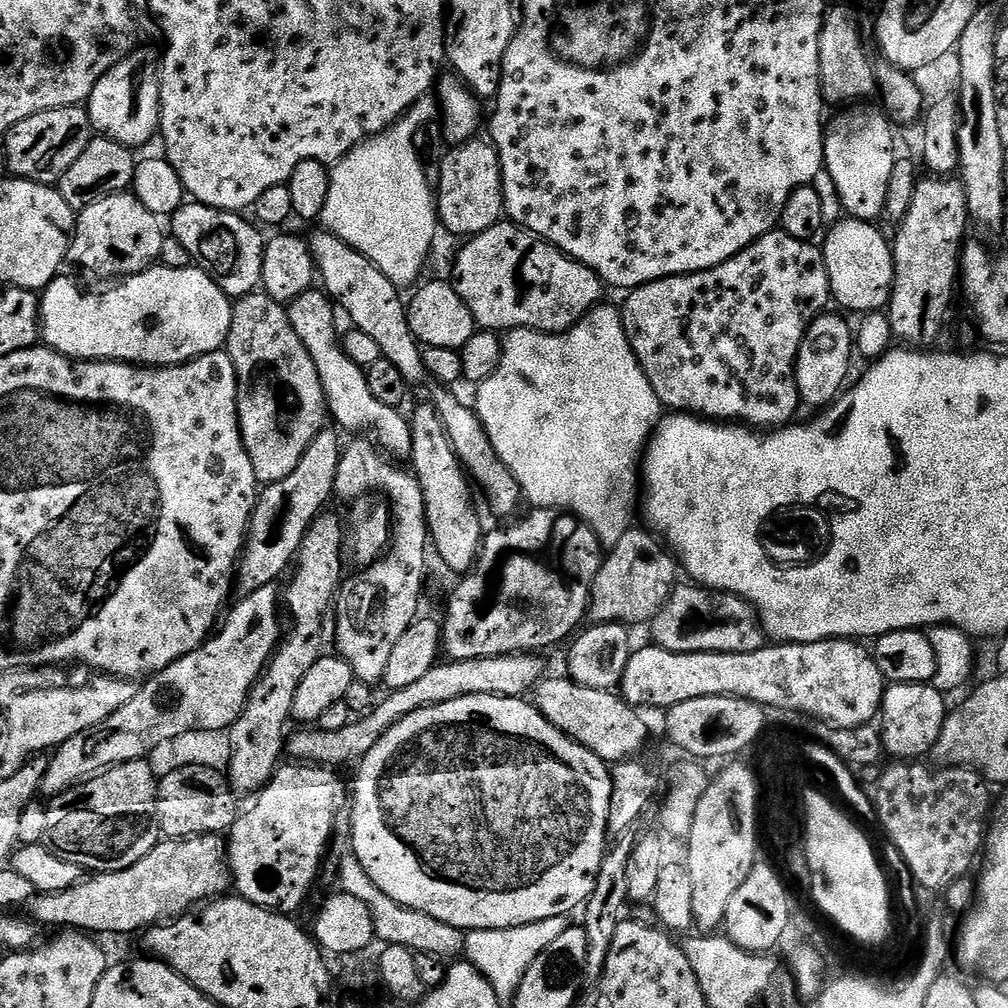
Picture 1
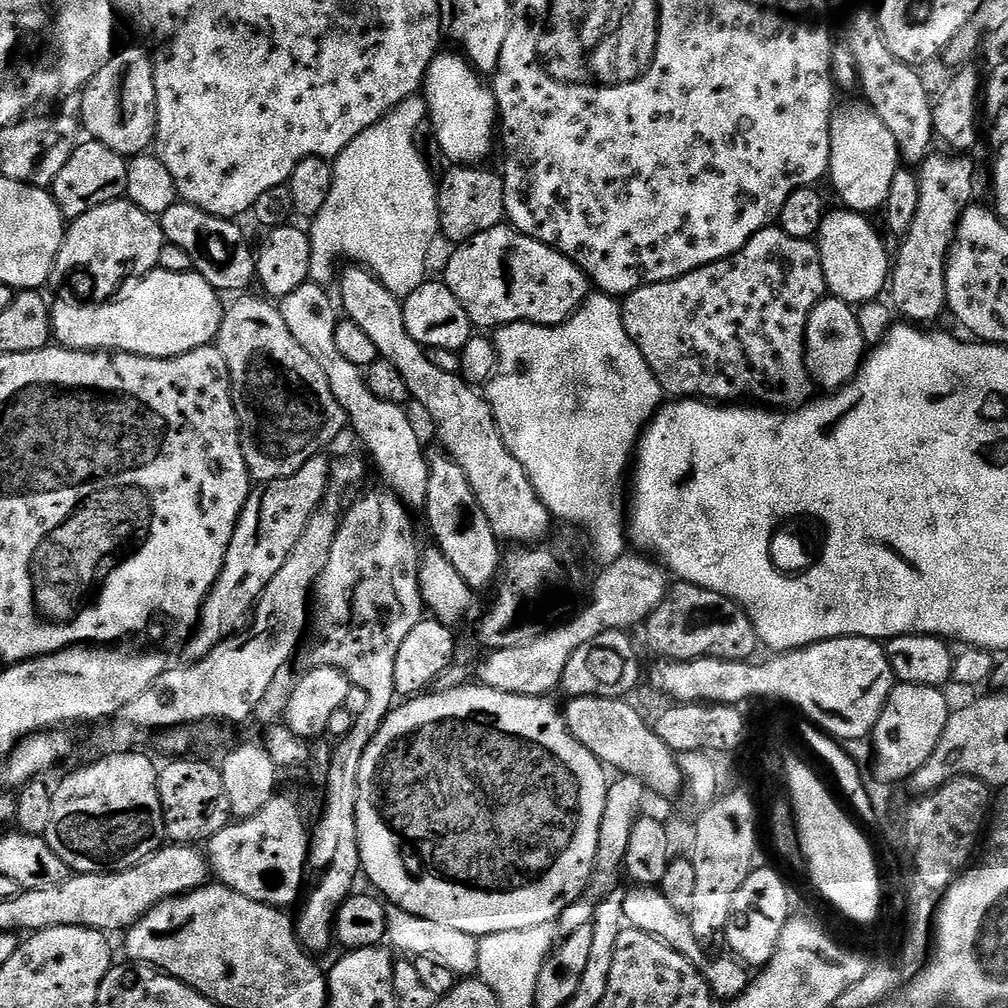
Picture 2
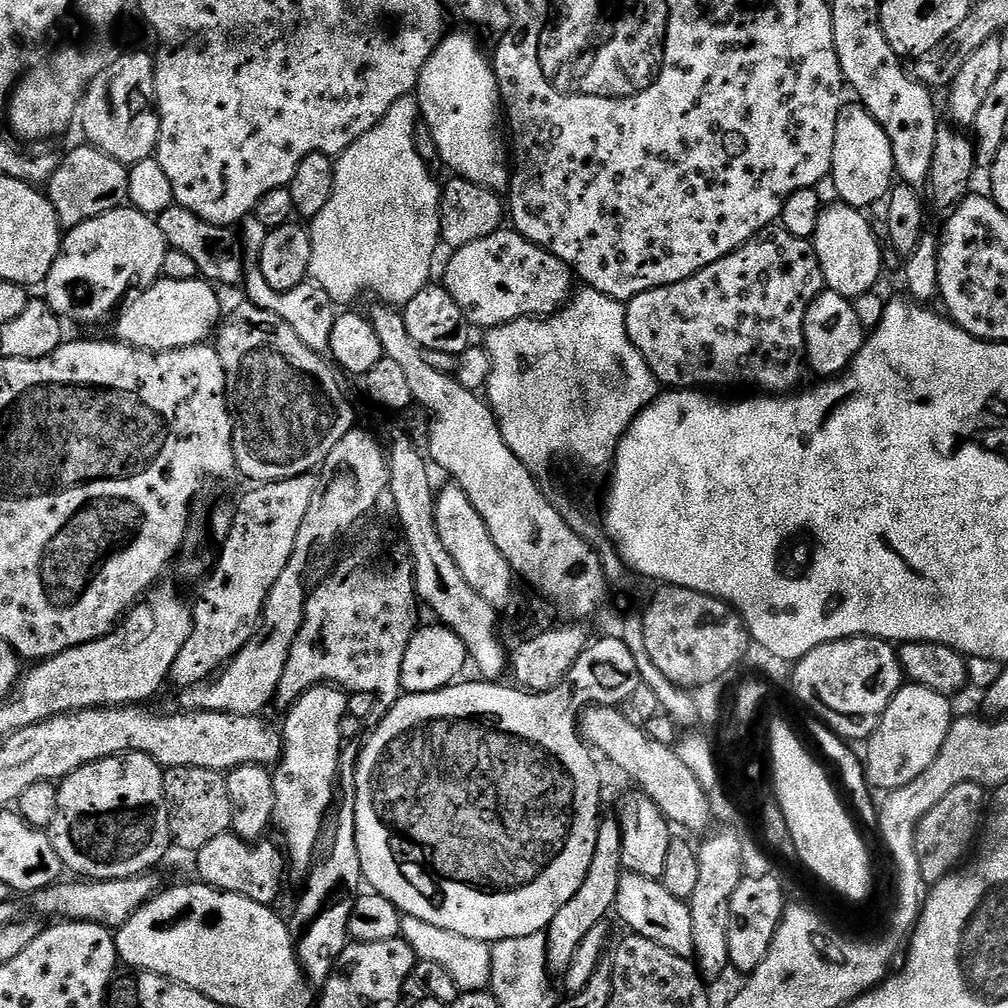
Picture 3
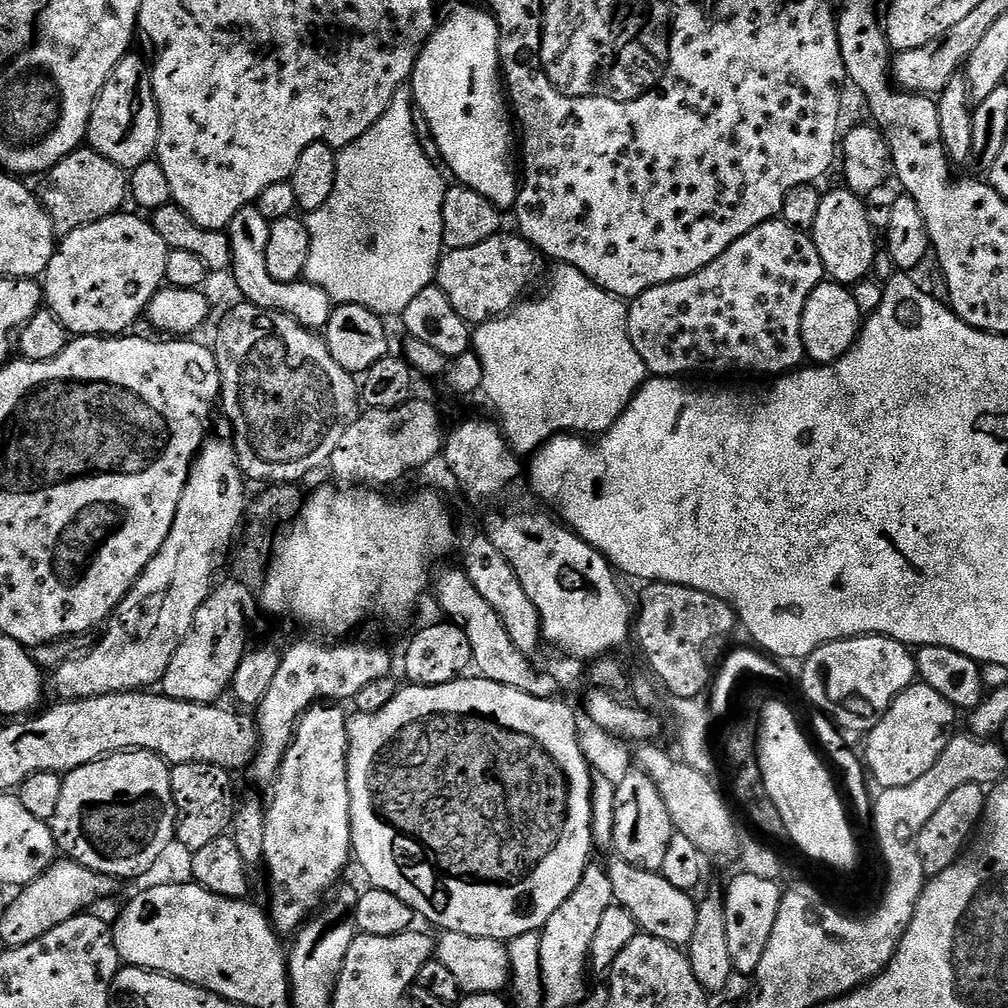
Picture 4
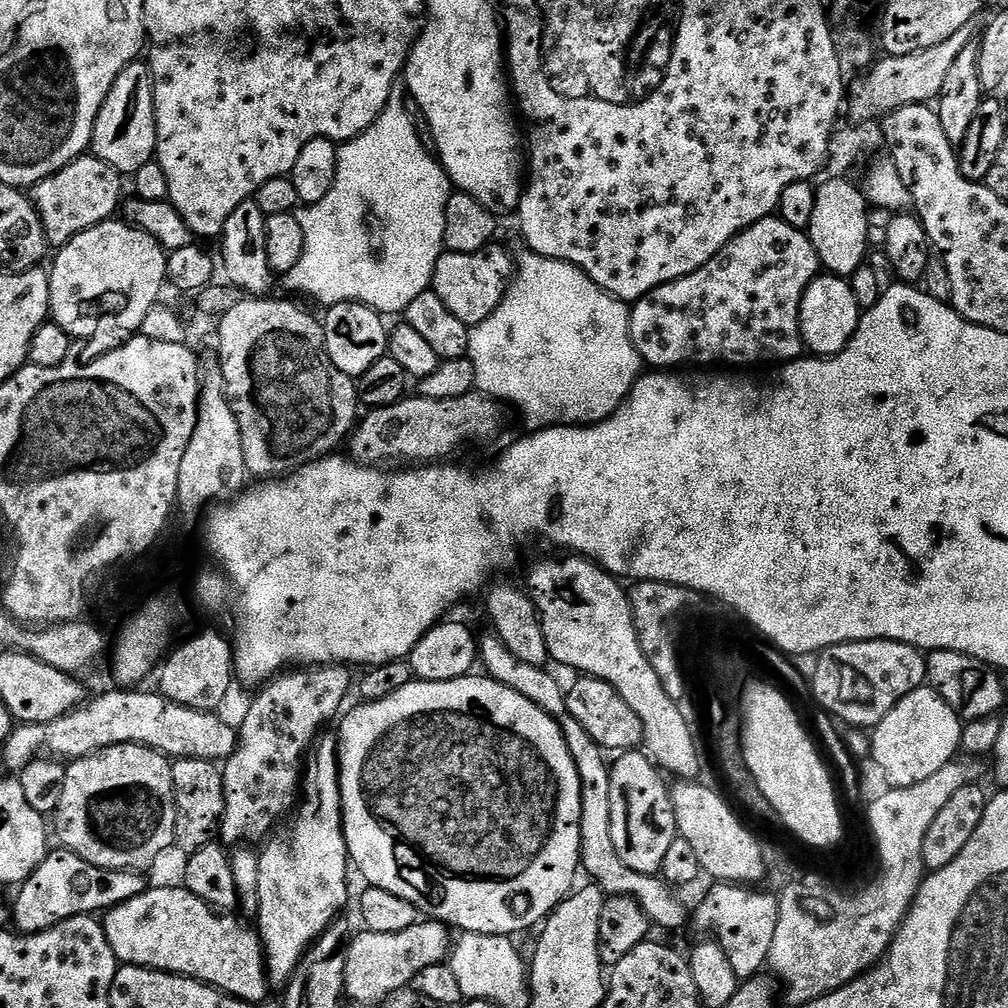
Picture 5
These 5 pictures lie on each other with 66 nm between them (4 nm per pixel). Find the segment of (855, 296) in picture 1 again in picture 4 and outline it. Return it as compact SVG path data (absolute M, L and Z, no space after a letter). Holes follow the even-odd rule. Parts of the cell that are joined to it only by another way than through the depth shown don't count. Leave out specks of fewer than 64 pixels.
M844 186L821 195L818 218L814 218L810 235L814 246L818 246L824 275L829 281L853 286L869 275L876 260L876 240L872 237L872 224L863 202L859 195Z

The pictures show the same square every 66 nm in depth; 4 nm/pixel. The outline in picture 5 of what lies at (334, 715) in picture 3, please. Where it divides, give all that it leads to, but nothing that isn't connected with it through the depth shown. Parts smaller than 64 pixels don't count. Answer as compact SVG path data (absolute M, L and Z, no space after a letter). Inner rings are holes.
M321 735L307 753L302 803L291 817L292 825L281 836L273 835L258 852L260 909L254 924L264 946L268 983L272 986L286 986L292 981L309 948L337 923L336 915L348 904L350 857L344 837L340 750L337 737L326 735Z

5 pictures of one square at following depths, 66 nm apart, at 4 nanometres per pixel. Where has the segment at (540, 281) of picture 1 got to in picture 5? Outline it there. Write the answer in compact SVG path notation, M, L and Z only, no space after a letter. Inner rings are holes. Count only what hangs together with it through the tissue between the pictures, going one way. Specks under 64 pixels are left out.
M493 242L474 254L445 251L437 255L436 268L430 281L431 291L442 298L446 310L450 310L454 318L466 325L484 323L486 318L490 318L490 314L494 314L494 310L508 293L508 286L514 275L514 256L498 245L499 243Z

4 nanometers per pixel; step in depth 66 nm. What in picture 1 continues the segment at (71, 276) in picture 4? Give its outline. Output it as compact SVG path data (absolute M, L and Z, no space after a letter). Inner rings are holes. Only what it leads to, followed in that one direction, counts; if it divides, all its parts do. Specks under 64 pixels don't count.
M120 192L117 196L107 196L94 206L86 206L76 217L76 230L68 245L68 260L78 267L93 272L96 276L116 276L112 278L127 278L145 272L159 261L162 242L166 235L166 228L162 225L161 217L156 216L142 202L138 202L135 194Z

